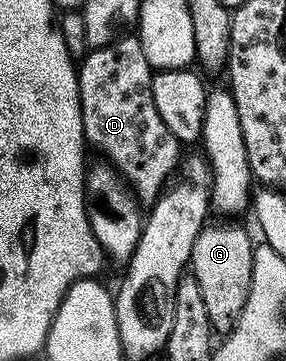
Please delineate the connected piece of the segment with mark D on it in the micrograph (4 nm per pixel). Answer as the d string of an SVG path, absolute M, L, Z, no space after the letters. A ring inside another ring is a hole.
M123 34L104 48L90 49L87 55L82 57L77 71L84 141L90 147L92 144L103 155L100 157L126 180L128 188L135 193L135 199L140 205L154 204L160 192L168 187L181 163L181 141L169 134L169 126L165 126L161 114L157 114L157 106L153 106L153 69L149 66L149 58L145 58L145 50L141 50L138 35Z

